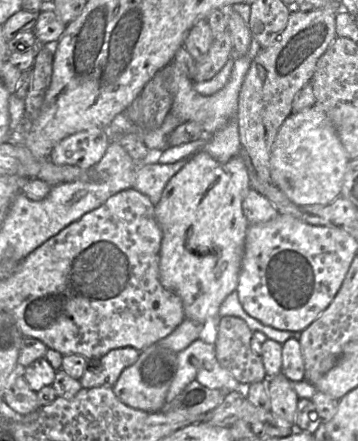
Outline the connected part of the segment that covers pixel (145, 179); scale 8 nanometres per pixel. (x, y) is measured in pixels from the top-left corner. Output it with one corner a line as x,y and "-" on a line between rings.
183,158
172,164
142,165
135,172
133,188
147,196
156,206
169,180
191,159

